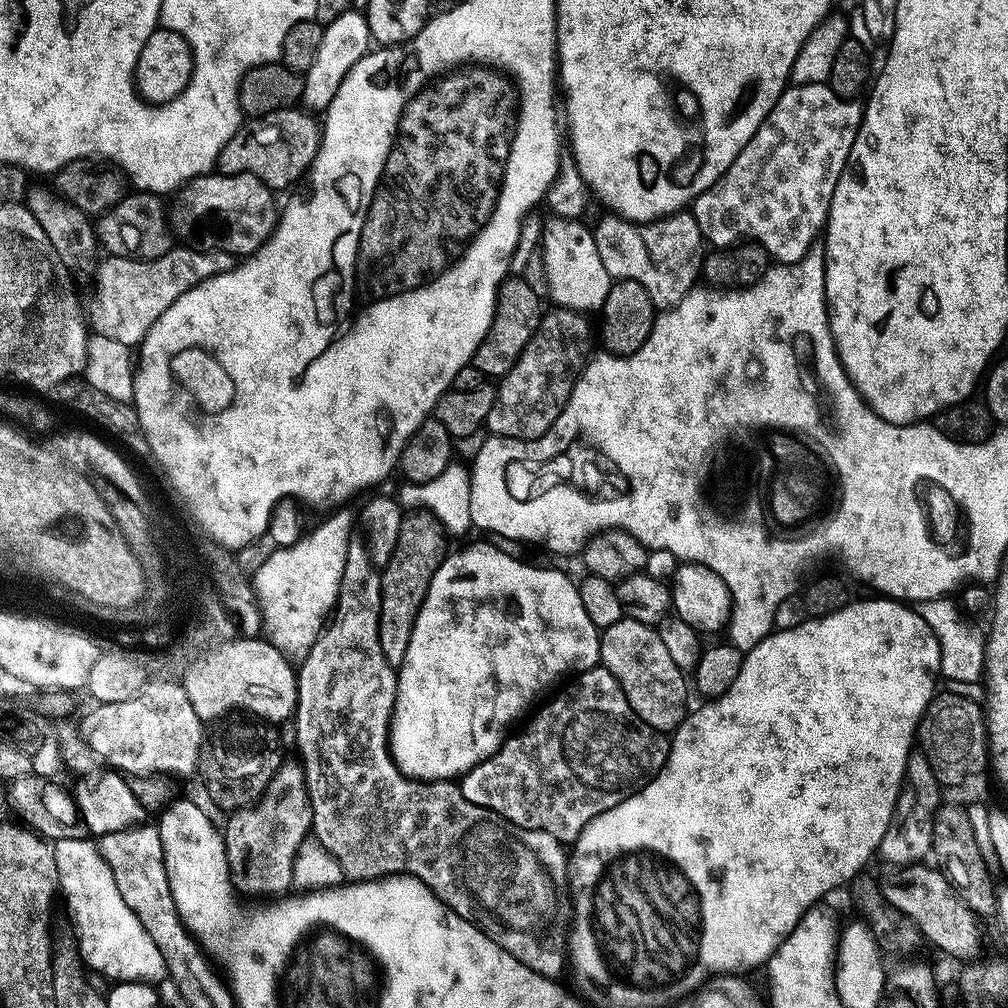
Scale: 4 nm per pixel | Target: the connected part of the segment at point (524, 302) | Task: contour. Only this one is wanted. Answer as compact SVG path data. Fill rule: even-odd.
M505 278L496 290L496 313L486 338L472 356L472 363L485 378L504 376L529 351L534 334L540 325L541 293L530 290L523 278Z

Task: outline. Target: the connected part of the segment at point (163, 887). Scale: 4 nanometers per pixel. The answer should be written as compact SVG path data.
M144 822L139 826L122 829L121 832L99 837L98 851L106 866L110 866L110 874L118 886L118 894L122 894L126 906L134 910L146 934L150 934L150 942L158 946L158 954L162 954L167 979L170 978L176 983L176 988L186 1003L192 1004L195 1000L201 1000L202 1005L208 1006L212 988L204 988L204 984L200 984L196 976L200 976L200 972L208 976L208 971L213 969L213 965L204 968L204 965L210 962L209 957L200 949L203 948L201 941L189 931L176 909L166 874L160 829L153 825L151 828L149 824Z

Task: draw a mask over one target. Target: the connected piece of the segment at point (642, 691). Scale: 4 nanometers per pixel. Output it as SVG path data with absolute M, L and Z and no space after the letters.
M625 618L614 622L614 626L603 629L600 633L600 664L608 668L610 674L616 676L616 681L622 686L634 714L638 714L638 718L642 718L642 722L649 724L655 732L665 734L675 732L684 721L685 716L688 715L690 711L690 705L688 705L690 684L688 680L684 681L685 669L678 667L674 658L670 658L659 631L653 625Z

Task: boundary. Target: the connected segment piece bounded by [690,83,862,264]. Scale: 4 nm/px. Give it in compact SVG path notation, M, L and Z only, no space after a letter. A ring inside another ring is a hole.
M827 83L785 88L754 138L742 146L742 154L730 162L714 186L692 201L690 211L705 241L719 250L751 242L765 248L773 261L797 264L828 223L834 186L860 129L862 104L858 101L839 96ZM772 180L792 192L772 192Z

